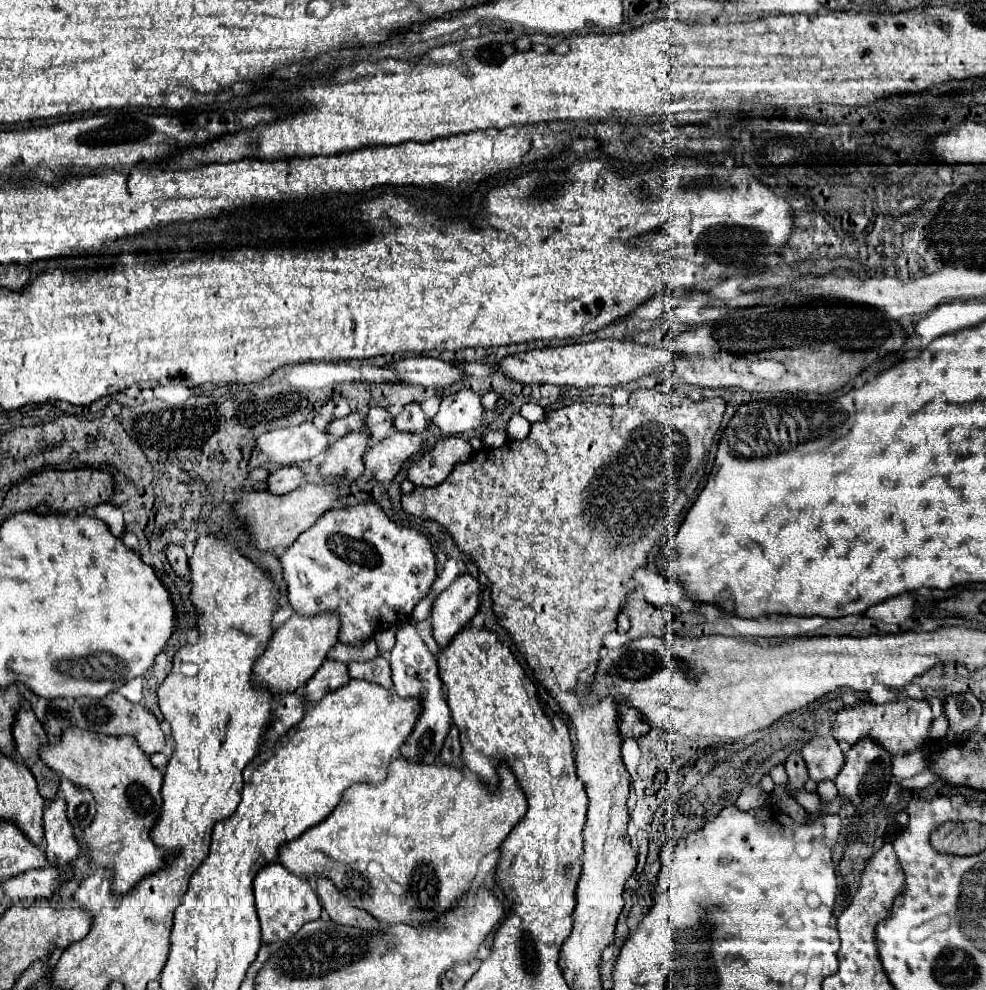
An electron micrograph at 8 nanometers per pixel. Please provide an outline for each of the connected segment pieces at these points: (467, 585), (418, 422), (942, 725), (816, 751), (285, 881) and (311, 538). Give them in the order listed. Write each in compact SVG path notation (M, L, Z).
M469 573L459 575L433 603L431 627L433 639L445 649L451 639L469 625L479 609L479 581Z
M409 403L403 407L403 411L393 419L395 431L407 431L407 433L423 433L427 429L429 419L423 415L419 403Z
M941 715L941 717L933 719L931 729L929 729L931 739L943 739L947 733L949 733L949 723L947 723L947 717L945 717L945 715Z
M815 737L801 751L809 777L815 783L833 781L845 763L845 755L833 737Z
M273 863L265 865L257 877L255 877L255 905L261 921L261 931L263 931L263 943L281 943L293 933L297 933L305 923L319 919L321 915L321 905L319 897L313 891L311 883L307 879L301 879L293 873L289 873L283 865Z
M361 503L355 507L341 507L327 511L321 521L299 535L299 539L287 547L281 555L283 575L289 585L289 603L301 617L313 617L319 613L335 613L341 621L339 641L351 647L359 647L371 639L375 629L383 623L403 625L407 623L415 605L431 591L437 577L435 555L425 535L415 529L405 529L387 519L377 503Z

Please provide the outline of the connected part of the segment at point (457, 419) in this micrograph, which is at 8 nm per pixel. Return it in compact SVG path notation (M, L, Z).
M461 389L443 397L433 423L441 429L441 433L457 435L483 425L483 417L485 411L481 407L481 395L471 389Z

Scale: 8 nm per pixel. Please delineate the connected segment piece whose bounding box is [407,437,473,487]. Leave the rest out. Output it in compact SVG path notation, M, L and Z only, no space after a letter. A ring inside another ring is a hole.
M443 437L433 449L423 453L407 471L407 479L415 485L433 487L439 485L453 469L453 465L471 457L471 445L461 437Z

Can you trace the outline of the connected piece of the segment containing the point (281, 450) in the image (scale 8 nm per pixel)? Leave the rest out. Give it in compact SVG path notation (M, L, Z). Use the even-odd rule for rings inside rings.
M311 421L301 425L273 429L257 437L255 447L267 455L269 461L279 465L299 465L321 455L329 445L329 435L317 429Z

